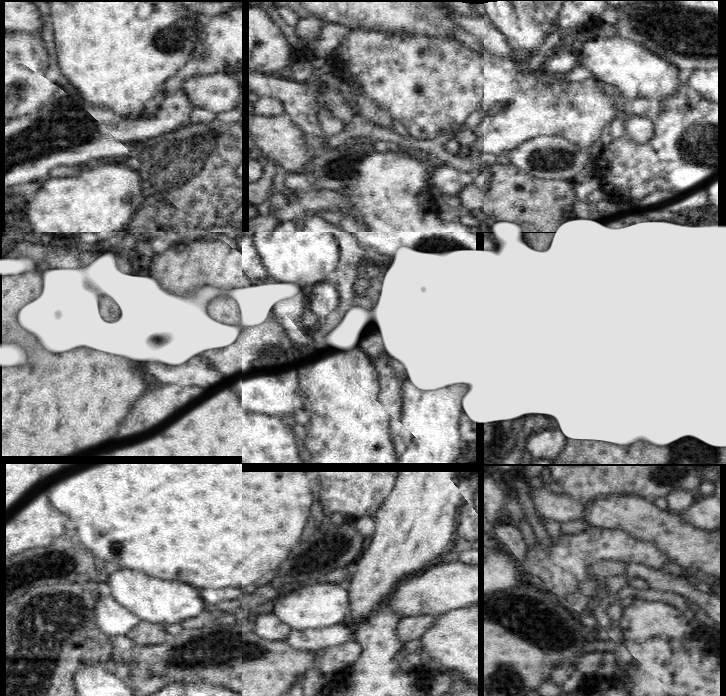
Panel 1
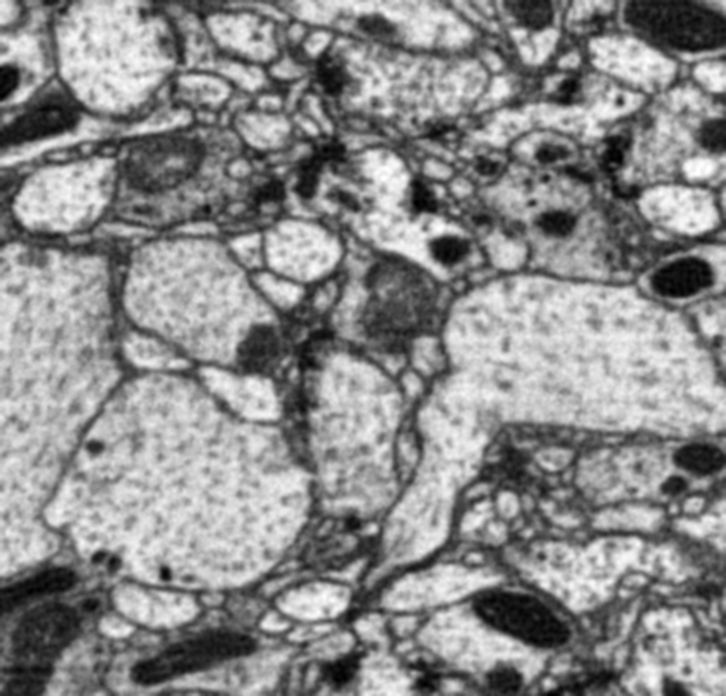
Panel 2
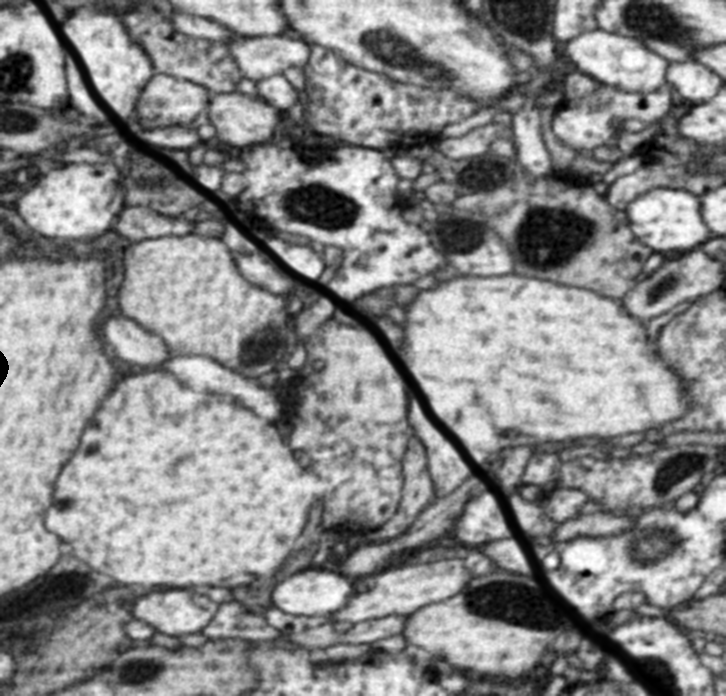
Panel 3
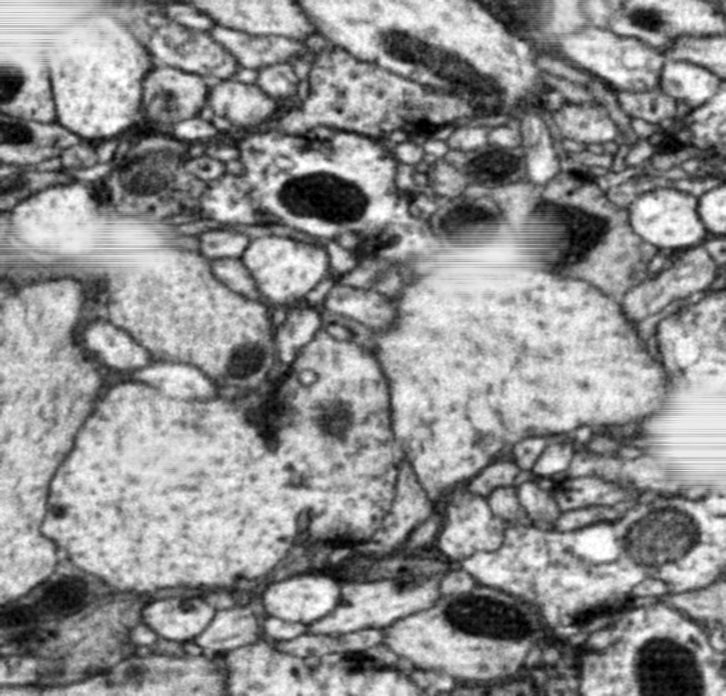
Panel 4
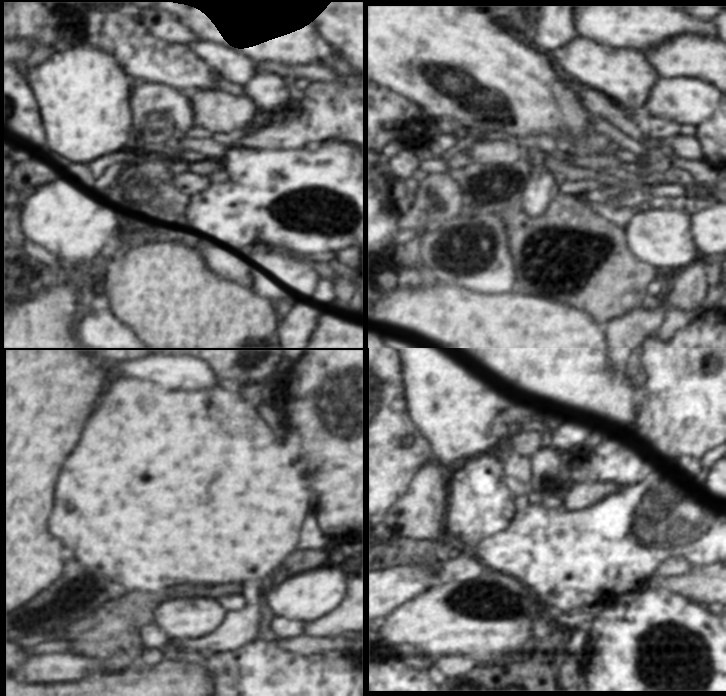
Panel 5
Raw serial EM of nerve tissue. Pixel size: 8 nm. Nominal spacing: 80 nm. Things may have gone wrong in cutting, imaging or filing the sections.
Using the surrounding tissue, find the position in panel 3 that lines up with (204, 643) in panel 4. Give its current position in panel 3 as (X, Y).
(208, 639)

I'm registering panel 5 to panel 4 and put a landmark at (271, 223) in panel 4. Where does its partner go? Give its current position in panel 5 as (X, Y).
(269, 235)

